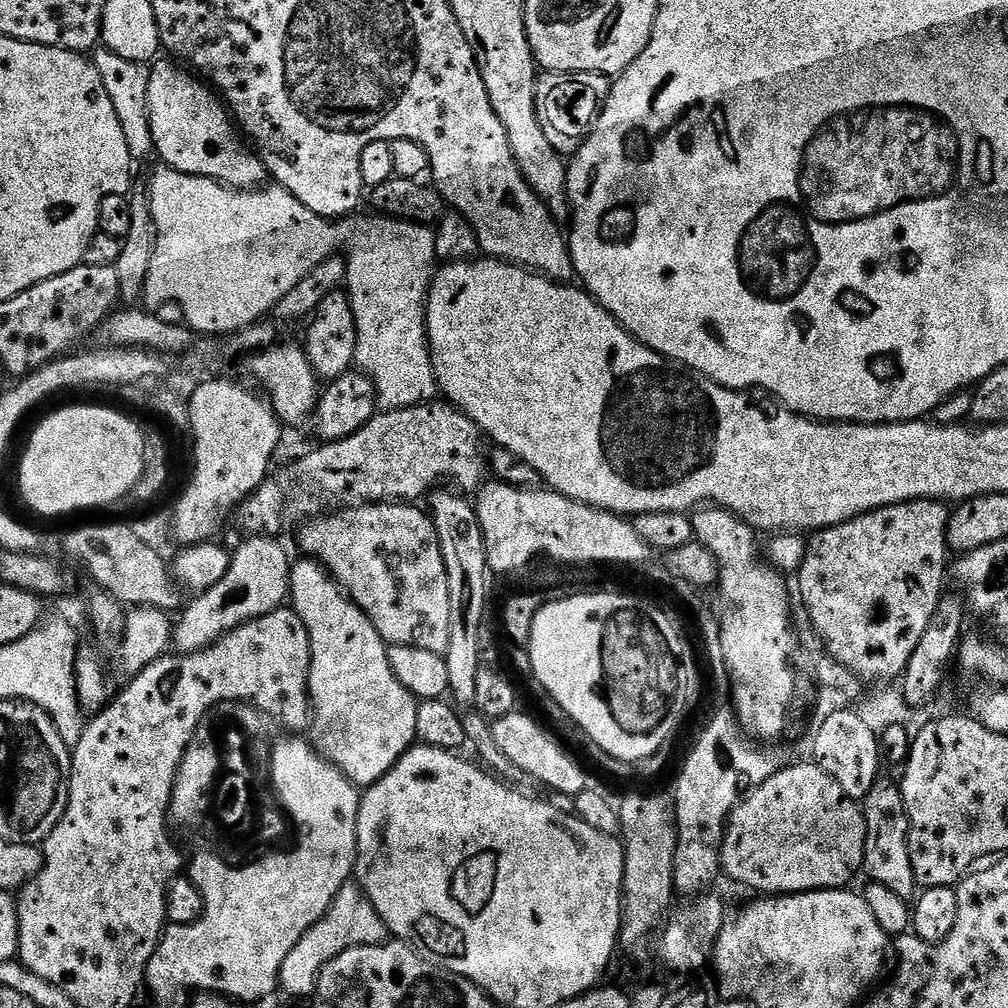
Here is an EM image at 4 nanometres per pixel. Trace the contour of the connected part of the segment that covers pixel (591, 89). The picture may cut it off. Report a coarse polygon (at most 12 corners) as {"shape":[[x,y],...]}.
{"shape":[[541,71],[536,113],[565,158],[592,132],[613,77]]}

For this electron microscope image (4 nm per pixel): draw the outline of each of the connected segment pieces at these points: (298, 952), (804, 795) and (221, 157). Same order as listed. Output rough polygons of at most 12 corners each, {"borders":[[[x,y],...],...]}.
{"borders":[[[355,882],[298,940],[281,991],[311,997],[319,972],[356,945],[389,936]],[[814,762],[745,795],[723,875],[760,892],[840,890],[866,822]],[[151,65],[155,155],[237,190],[266,180],[223,99]]]}

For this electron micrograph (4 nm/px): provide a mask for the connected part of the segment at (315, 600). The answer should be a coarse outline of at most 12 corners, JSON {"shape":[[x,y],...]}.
{"shape":[[323,564],[290,568],[310,743],[357,786],[417,743],[415,696]]}

